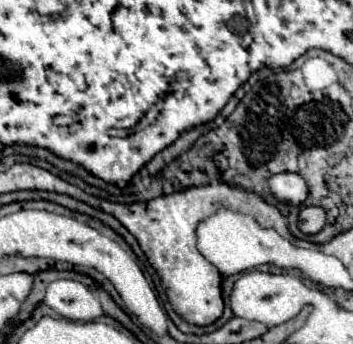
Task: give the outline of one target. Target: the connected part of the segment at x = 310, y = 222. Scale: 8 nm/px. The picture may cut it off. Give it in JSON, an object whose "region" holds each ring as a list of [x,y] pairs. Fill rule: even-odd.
{"region":[[[306,206],[300,210],[300,230],[304,234],[316,234],[326,224],[326,210],[320,206]]]}

